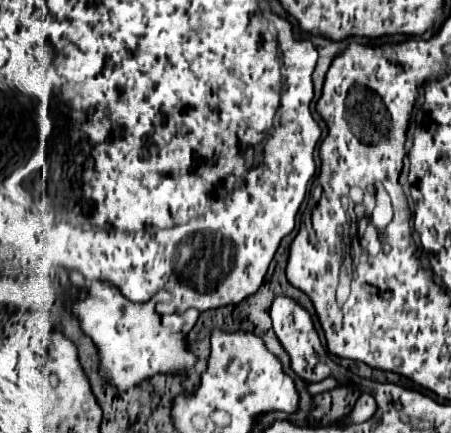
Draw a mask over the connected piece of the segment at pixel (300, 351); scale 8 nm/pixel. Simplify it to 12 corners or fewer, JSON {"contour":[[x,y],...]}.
{"contour":[[280,296],[270,308],[290,368],[308,384],[346,370],[328,358],[310,314]]}

